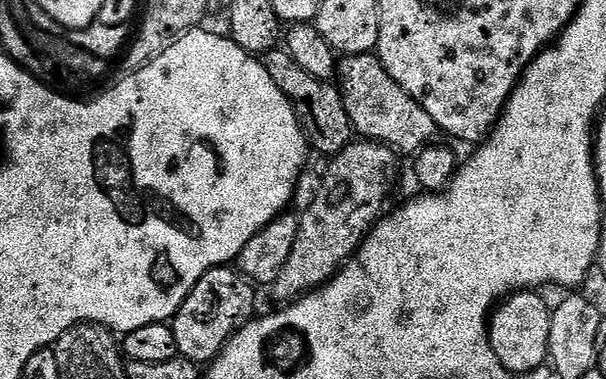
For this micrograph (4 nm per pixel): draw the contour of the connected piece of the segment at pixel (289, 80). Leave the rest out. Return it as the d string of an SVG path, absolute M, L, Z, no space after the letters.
M283 48L263 54L266 71L270 71L270 79L278 83L278 91L288 97L288 101L300 116L300 125L308 137L308 144L313 150L327 155L340 153L354 141L354 130L350 123L350 115L346 115L346 103L342 99L339 88L332 81L319 81L309 75L303 67L298 67L294 59Z

